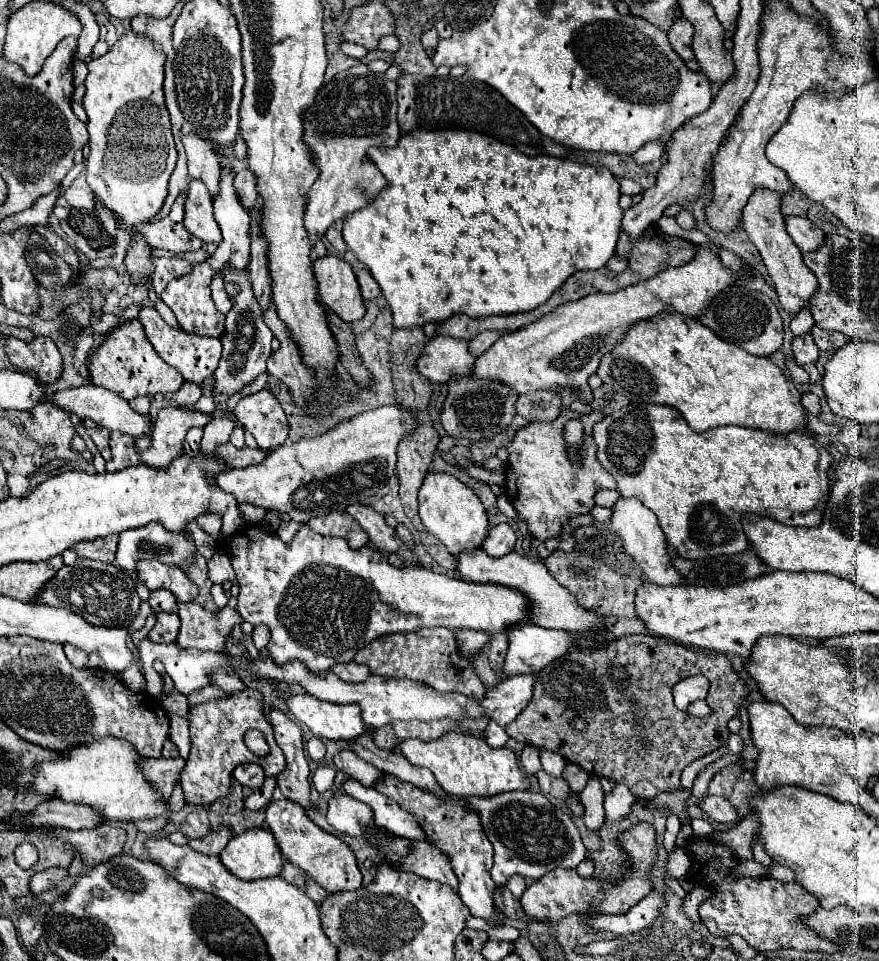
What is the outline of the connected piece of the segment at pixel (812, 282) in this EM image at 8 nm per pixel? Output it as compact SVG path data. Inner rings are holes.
M756 188L748 200L748 204L742 210L742 230L748 234L750 242L754 242L754 246L758 248L762 262L774 282L780 306L788 312L788 314L796 314L798 310L806 308L810 296L816 292L818 288L818 280L816 276L808 270L808 266L802 260L802 252L798 250L798 246L792 242L792 238L786 234L786 226L784 226L784 216L780 212L780 202L782 196L776 194L774 190L764 190L764 188Z

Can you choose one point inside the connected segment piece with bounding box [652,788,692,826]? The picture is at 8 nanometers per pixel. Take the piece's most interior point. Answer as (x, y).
(676, 802)

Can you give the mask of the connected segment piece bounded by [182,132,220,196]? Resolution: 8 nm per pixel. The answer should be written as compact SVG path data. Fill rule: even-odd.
M182 134L182 142L188 156L188 172L192 178L202 180L210 194L218 194L218 174L220 174L220 160L210 142L204 138L196 138L196 134Z

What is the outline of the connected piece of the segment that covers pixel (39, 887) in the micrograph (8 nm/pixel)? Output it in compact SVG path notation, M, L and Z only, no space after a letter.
M60 868L36 872L36 874L32 876L32 880L30 880L30 892L32 892L32 894L40 894L40 892L44 892L44 890L52 890L52 888L56 888L66 876L68 876L68 870L60 870Z

